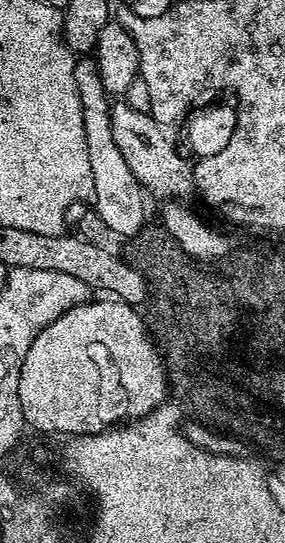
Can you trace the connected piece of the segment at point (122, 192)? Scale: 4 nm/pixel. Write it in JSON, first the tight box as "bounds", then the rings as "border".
{"bounds":[74,57,145,237],"border":[[[92,57],[77,58],[74,69],[76,97],[82,105],[84,122],[84,154],[90,157],[92,174],[92,199],[96,203],[96,215],[114,233],[133,237],[145,226],[145,188],[130,173],[130,165],[122,158],[118,145],[114,145],[114,133],[110,129],[110,96],[104,88],[102,77]]]}

